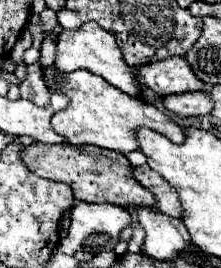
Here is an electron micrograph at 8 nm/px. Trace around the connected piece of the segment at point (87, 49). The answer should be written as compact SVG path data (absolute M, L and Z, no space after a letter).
M87 22L83 24L79 30L75 32L69 32L69 30L63 30L59 34L59 42L57 42L57 56L55 56L55 68L63 74L63 72L73 72L75 68L85 68L85 70L91 70L93 74L99 74L101 78L105 78L111 86L119 88L121 92L133 96L133 98L139 98L139 100L145 100L145 86L139 82L137 74L135 74L135 68L131 68L125 60L123 60L123 52L119 50L117 42L115 42L115 36L107 30L103 30L99 24L95 22Z

